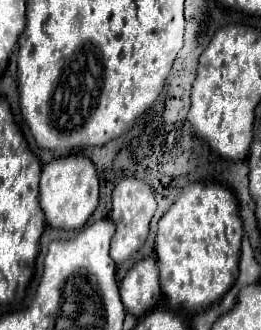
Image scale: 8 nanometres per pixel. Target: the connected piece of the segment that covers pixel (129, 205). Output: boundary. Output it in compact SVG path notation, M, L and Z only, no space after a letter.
M125 176L113 190L113 210L111 210L111 220L115 222L115 236L111 242L111 258L115 260L117 266L121 266L125 260L131 258L147 240L149 234L149 222L155 212L155 194L153 190L137 180L135 176Z

